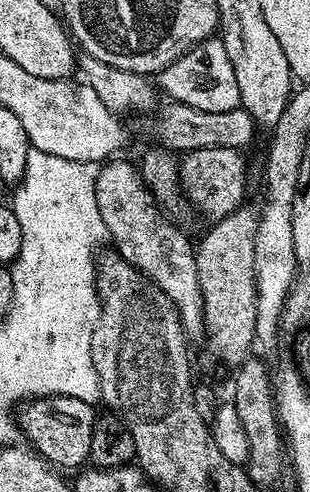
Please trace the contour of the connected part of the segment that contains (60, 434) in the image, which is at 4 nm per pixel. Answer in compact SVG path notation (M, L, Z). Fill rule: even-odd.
M39 396L25 401L21 405L16 416L16 423L21 435L27 436L31 440L29 443L32 445L33 451L37 452L47 464L57 466L59 469L74 468L73 470L78 470L90 459L95 419L95 405L84 402L80 398Z

